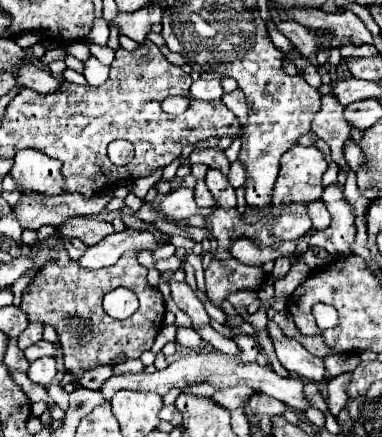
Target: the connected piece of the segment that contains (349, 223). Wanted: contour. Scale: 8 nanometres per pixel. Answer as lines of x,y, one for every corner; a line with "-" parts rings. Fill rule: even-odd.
329,185
323,191
321,197
333,217
331,225
325,231
317,231
311,235
309,247
327,247
327,251
339,259
339,257
351,257
351,245
355,241
355,215
351,207
347,205
343,197
343,189
339,185

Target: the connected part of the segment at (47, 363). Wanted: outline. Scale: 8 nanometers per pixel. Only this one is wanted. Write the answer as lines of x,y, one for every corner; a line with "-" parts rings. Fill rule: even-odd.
41,357
41,359
33,361
31,367
29,367
29,371
27,371
29,379
33,383
37,383
37,385
43,385
43,387
47,387
51,383
51,379
55,377
55,373
57,373
55,359
49,359
49,357

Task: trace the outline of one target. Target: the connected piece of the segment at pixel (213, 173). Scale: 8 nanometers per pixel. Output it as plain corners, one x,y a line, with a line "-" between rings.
209,169
205,181
207,181
207,187
213,193
215,201
221,207
233,207
233,205
237,205
237,201
235,201
235,189
231,187
227,175
223,175
219,169

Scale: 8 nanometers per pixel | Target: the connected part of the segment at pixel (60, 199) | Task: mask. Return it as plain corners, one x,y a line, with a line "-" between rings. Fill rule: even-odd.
77,193
56,196
23,195
13,213
23,229
39,229
41,225
59,227
69,217
91,217
101,213
111,199
113,193
97,195
97,199
85,199

